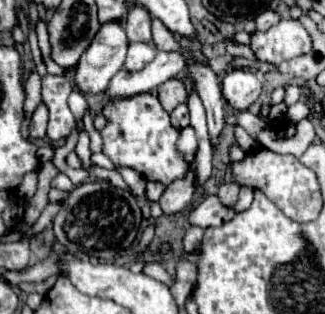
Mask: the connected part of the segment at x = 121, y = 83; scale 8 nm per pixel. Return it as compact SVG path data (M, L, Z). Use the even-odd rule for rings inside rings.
M158 50L154 60L144 70L128 72L122 68L110 80L108 88L104 90L104 96L106 96L106 100L118 100L118 98L130 98L136 94L150 92L156 86L160 86L162 82L174 78L184 66L186 66L186 62L184 62L182 52Z

